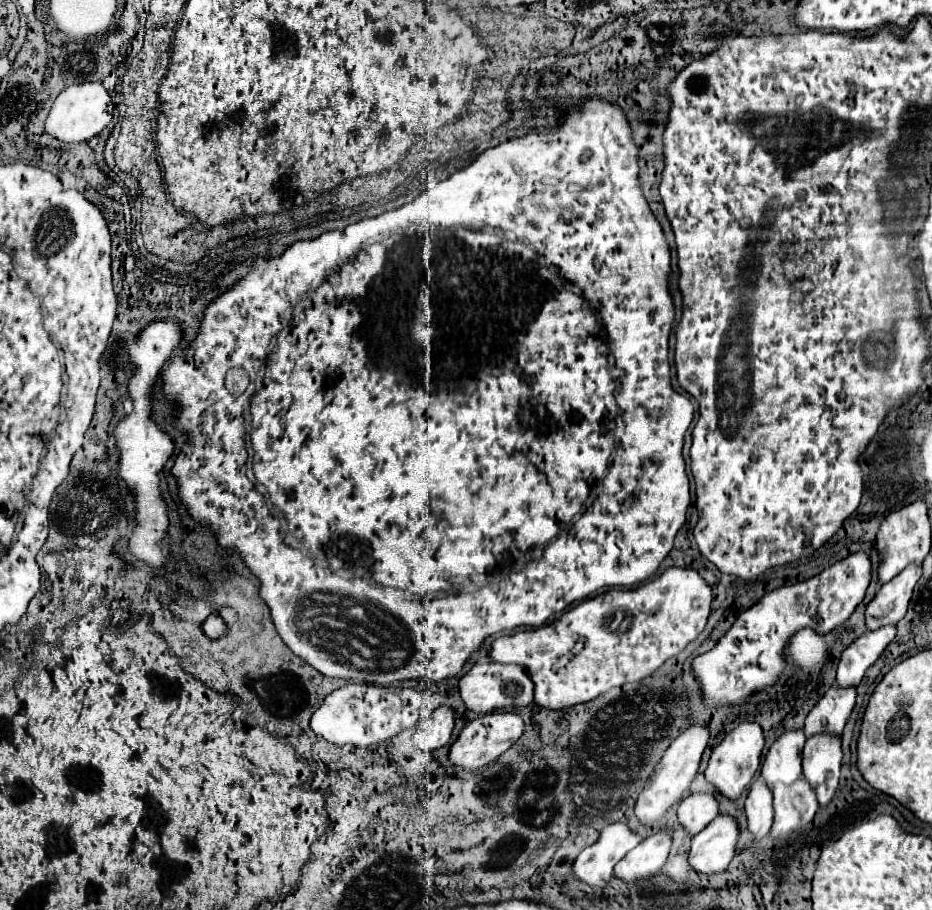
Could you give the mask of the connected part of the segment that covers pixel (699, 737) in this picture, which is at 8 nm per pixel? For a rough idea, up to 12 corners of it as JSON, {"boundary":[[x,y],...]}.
{"boundary":[[688,727],[644,783],[634,813],[658,823],[698,773],[706,727]]}

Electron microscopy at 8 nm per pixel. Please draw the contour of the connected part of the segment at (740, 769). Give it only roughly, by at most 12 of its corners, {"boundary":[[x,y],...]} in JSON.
{"boundary":[[742,723],[712,751],[704,777],[736,801],[760,767],[764,735]]}

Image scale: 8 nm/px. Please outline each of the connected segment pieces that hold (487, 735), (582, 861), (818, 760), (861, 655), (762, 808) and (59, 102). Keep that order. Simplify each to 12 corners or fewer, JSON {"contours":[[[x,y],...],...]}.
{"contours":[[[516,713],[468,721],[448,759],[482,769],[522,735]],[[624,823],[606,825],[572,871],[606,887],[614,865],[640,841]],[[826,733],[806,741],[804,777],[820,809],[838,787],[840,739]],[[886,625],[858,637],[838,663],[836,685],[858,687],[894,639]],[[754,781],[746,797],[748,831],[754,839],[772,825],[772,791]],[[102,83],[66,87],[46,131],[66,143],[100,135],[112,121]]]}

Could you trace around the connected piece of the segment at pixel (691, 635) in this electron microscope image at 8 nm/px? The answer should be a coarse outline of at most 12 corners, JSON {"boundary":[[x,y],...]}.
{"boundary":[[668,567],[492,641],[534,703],[564,709],[652,675],[712,591]]}

